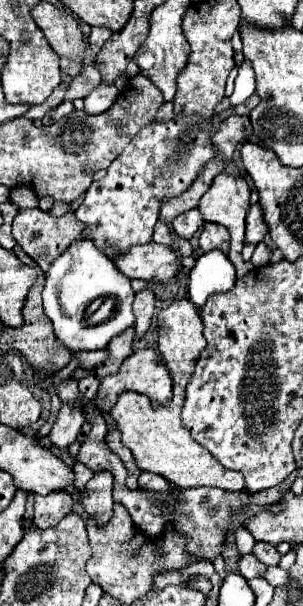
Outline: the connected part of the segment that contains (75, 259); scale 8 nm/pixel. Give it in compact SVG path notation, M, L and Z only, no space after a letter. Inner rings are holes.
M83 240L79 244L71 244L59 260L55 260L45 274L45 290L43 290L43 310L53 322L57 338L99 338L99 350L103 350L111 338L123 334L127 328L133 326L133 300L135 292L131 288L131 280L123 276L113 262L103 256L91 240ZM97 298L113 298L115 300L115 314L109 320L91 326L85 318L87 306Z

